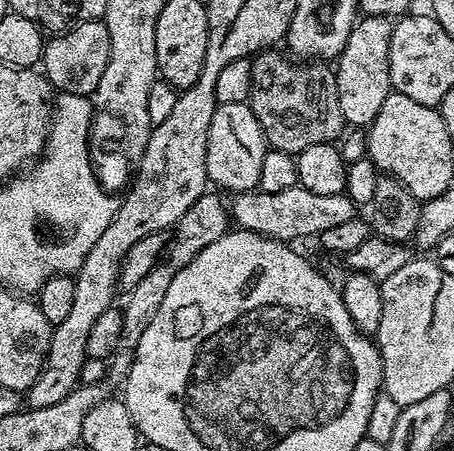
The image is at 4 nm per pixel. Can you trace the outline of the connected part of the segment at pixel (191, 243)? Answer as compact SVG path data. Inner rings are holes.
M207 193L192 201L192 206L184 212L184 217L180 217L180 221L175 223L169 232L166 248L156 261L156 265L131 291L125 292L126 304L121 304L120 307L122 313L120 341L118 348L108 360L108 375L111 380L113 378L118 381L125 380L127 373L130 372L136 345L140 345L140 337L144 329L148 329L148 321L156 317L156 309L160 309L160 301L164 301L164 296L172 285L172 277L176 277L176 273L180 273L180 269L184 269L184 265L188 265L188 261L192 261L192 257L200 253L200 249L212 245L212 241L220 241L220 237L224 237L227 231L231 230L232 220L227 200L225 198L222 200L223 196L218 195Z

